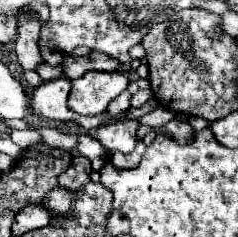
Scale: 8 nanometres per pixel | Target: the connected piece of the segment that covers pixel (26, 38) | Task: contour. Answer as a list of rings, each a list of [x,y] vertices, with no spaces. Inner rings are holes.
[[[20,17],[18,19],[18,39],[16,39],[16,55],[18,55],[18,63],[22,65],[24,71],[32,69],[36,71],[36,67],[40,63],[44,63],[40,49],[38,49],[38,35],[40,35],[40,19],[26,19]]]

